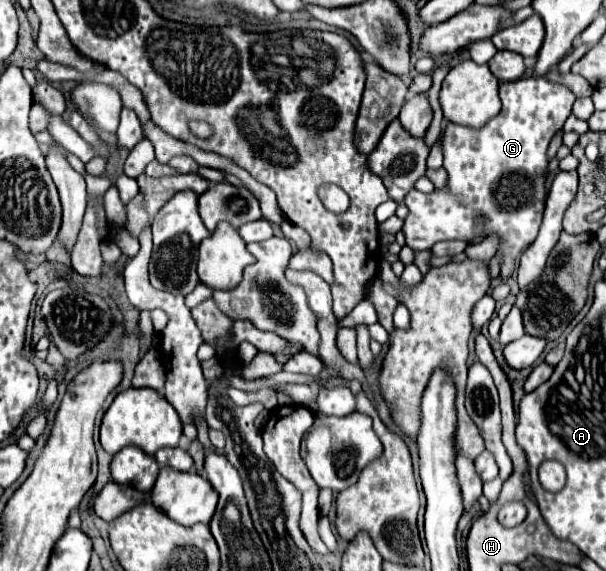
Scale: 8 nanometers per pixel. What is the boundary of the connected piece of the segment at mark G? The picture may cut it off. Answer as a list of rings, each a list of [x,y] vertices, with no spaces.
[[[523,77],[523,79],[517,79],[517,81],[505,81],[499,85],[499,97],[501,97],[501,113],[497,117],[493,117],[483,129],[471,129],[471,127],[461,127],[461,125],[455,125],[455,123],[449,123],[445,127],[445,133],[443,133],[443,153],[445,153],[445,161],[443,161],[443,167],[447,169],[447,183],[443,189],[439,189],[437,193],[419,193],[415,188],[409,191],[405,195],[405,205],[409,209],[409,215],[405,217],[403,221],[403,227],[401,227],[401,233],[405,235],[405,243],[413,249],[413,251],[423,251],[423,249],[431,249],[437,241],[447,241],[447,239],[459,239],[459,241],[465,241],[465,243],[477,243],[477,241],[483,241],[487,237],[493,237],[497,235],[499,237],[499,247],[497,247],[497,255],[501,257],[501,279],[509,279],[513,275],[513,269],[515,269],[515,259],[519,257],[521,251],[525,251],[537,237],[539,233],[539,225],[541,225],[541,219],[543,219],[543,209],[545,209],[545,179],[547,179],[547,147],[549,147],[549,141],[551,137],[563,127],[565,119],[569,117],[571,113],[571,107],[573,107],[573,101],[575,101],[575,95],[563,87],[563,85],[555,85],[555,83],[549,83],[547,79],[543,77]]]

